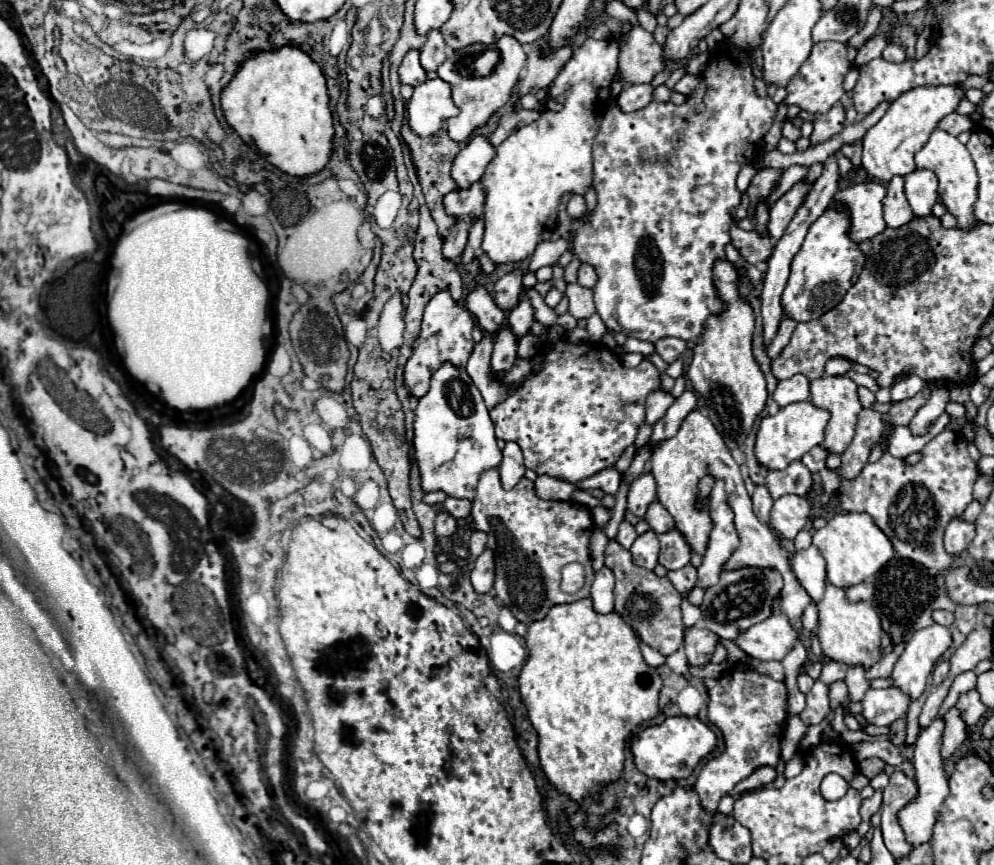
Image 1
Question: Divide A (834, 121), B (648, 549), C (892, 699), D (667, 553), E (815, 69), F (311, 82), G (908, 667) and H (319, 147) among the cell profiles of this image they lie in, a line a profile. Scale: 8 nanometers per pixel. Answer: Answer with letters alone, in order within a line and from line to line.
A
B
C
D
E
F H
G

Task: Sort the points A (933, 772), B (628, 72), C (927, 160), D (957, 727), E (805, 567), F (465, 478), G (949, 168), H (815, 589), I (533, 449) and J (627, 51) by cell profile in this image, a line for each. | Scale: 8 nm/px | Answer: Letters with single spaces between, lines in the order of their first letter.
A
B J
C G
D
E H
F
I

